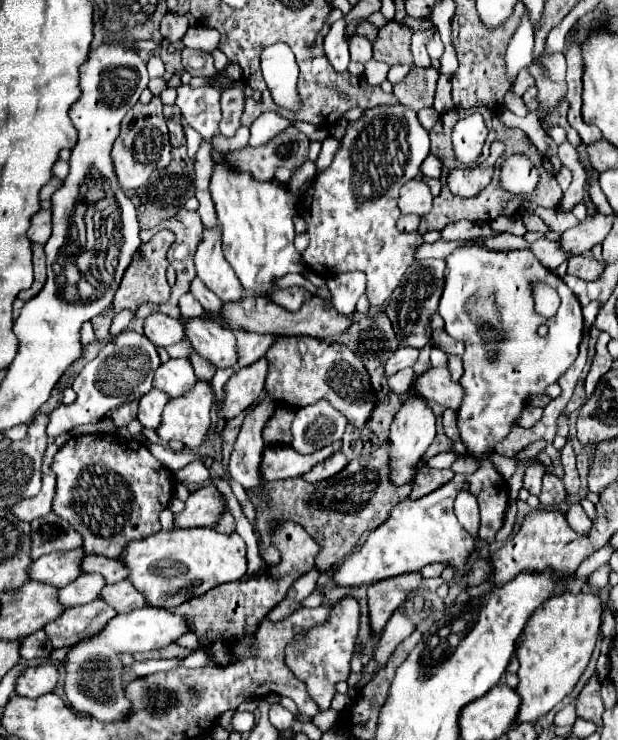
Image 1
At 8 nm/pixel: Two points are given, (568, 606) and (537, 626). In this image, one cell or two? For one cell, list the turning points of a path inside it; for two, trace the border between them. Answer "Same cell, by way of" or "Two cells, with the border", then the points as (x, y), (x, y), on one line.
Same cell, by way of (557, 621)

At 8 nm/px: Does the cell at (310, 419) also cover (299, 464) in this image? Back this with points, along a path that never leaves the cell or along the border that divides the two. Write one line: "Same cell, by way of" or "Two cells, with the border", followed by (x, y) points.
Two cells, with the border (290, 445), (295, 452), (307, 455), (317, 453), (319, 450), (341, 441)

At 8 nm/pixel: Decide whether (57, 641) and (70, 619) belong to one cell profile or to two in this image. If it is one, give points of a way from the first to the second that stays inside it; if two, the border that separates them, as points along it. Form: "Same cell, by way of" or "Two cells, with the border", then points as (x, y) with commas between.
Same cell, by way of (67, 634)

